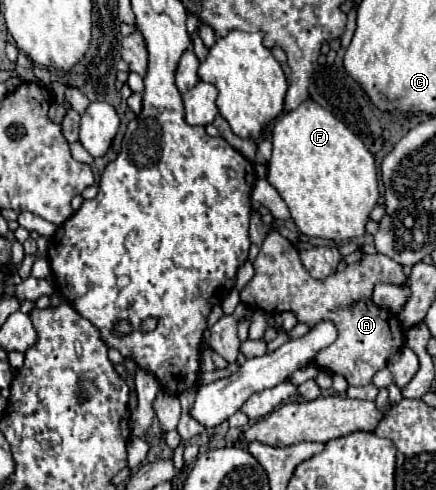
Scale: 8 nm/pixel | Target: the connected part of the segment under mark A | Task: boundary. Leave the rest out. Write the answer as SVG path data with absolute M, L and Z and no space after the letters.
M270 231L254 261L254 271L256 273L252 281L240 293L242 303L266 313L290 311L300 323L306 323L310 329L320 321L332 321L338 329L338 337L332 345L320 349L314 361L324 371L344 375L348 385L370 385L374 373L384 369L388 359L402 349L404 329L400 327L398 317L372 301L372 291L378 283L404 285L408 281L402 265L392 261L390 257L382 253L370 255L362 251L362 259L346 265L344 271L336 271L326 279L314 279L304 269L298 257L298 249L278 231Z

